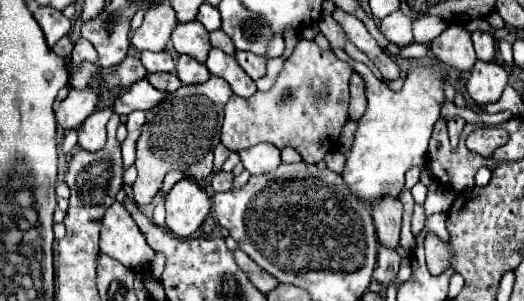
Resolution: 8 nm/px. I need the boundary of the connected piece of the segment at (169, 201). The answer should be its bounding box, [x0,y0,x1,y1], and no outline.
[166,180,212,238]

